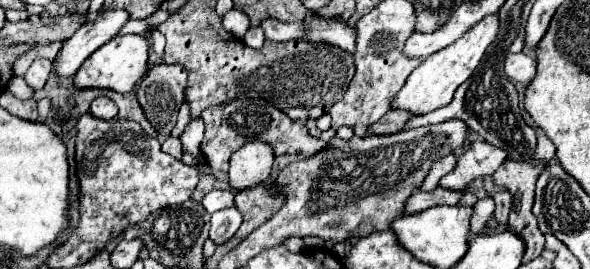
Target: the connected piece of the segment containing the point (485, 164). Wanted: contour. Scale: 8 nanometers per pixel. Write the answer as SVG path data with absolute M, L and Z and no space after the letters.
M474 141L466 145L466 151L458 157L458 163L452 173L440 179L440 187L450 191L466 191L472 181L478 177L492 175L500 163L504 163L506 151L494 147L486 141Z

